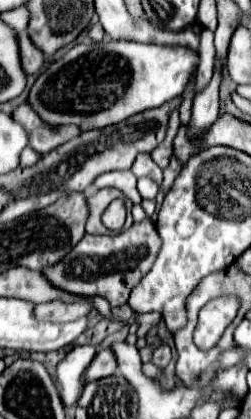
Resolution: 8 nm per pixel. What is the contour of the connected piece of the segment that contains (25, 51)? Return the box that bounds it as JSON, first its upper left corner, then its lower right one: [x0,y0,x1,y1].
[17,31,43,75]

